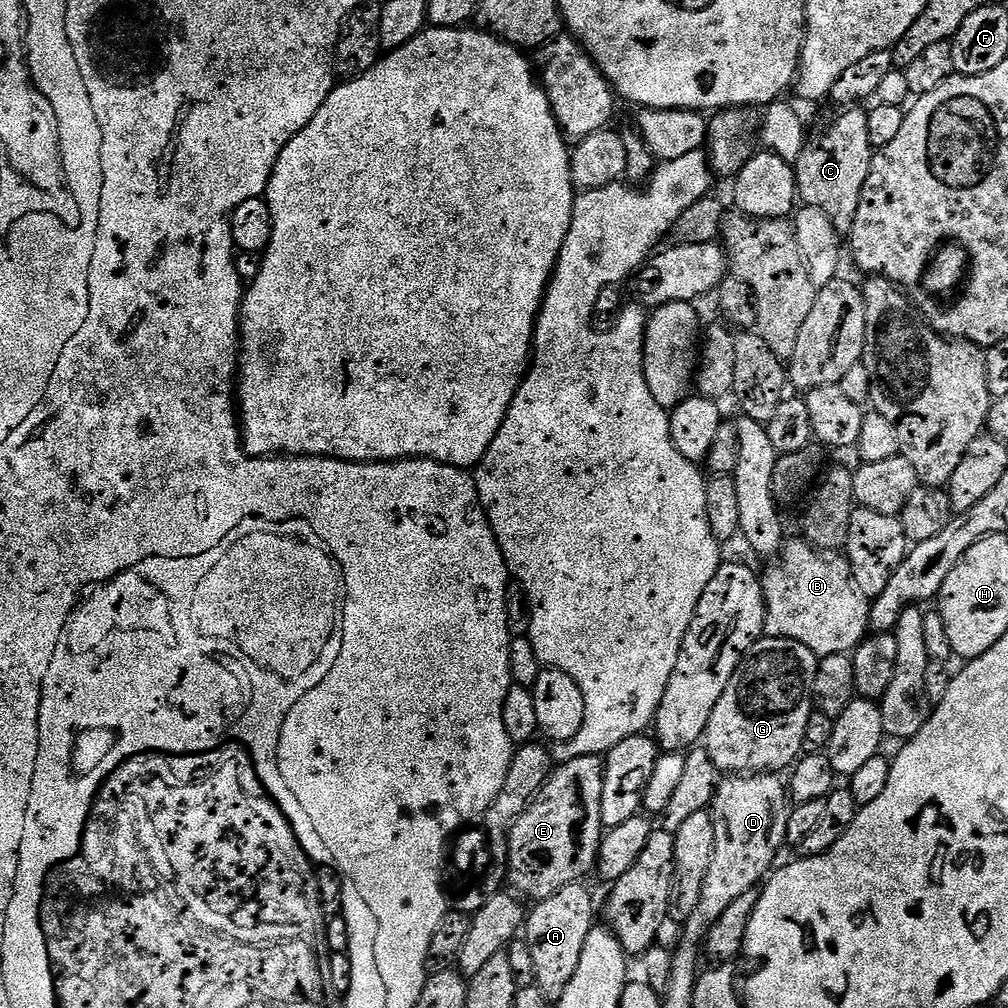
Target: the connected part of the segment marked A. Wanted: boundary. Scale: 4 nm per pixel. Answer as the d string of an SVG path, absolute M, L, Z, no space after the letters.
M577 882L562 886L562 890L550 898L539 901L533 907L536 909L533 912L531 909L526 916L526 939L534 957L534 984L553 1002L559 1001L566 986L570 986L574 970L578 970L586 938L594 927L592 919L596 916L596 908L592 905L591 894L582 885Z

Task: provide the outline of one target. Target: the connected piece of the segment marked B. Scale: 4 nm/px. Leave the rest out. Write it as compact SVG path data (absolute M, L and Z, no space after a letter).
M803 538L792 544L792 580L767 580L764 586L764 631L773 640L802 642L806 650L818 658L830 654L851 653L869 635L869 597L863 596L852 580L852 571L847 559L840 554L825 554Z

